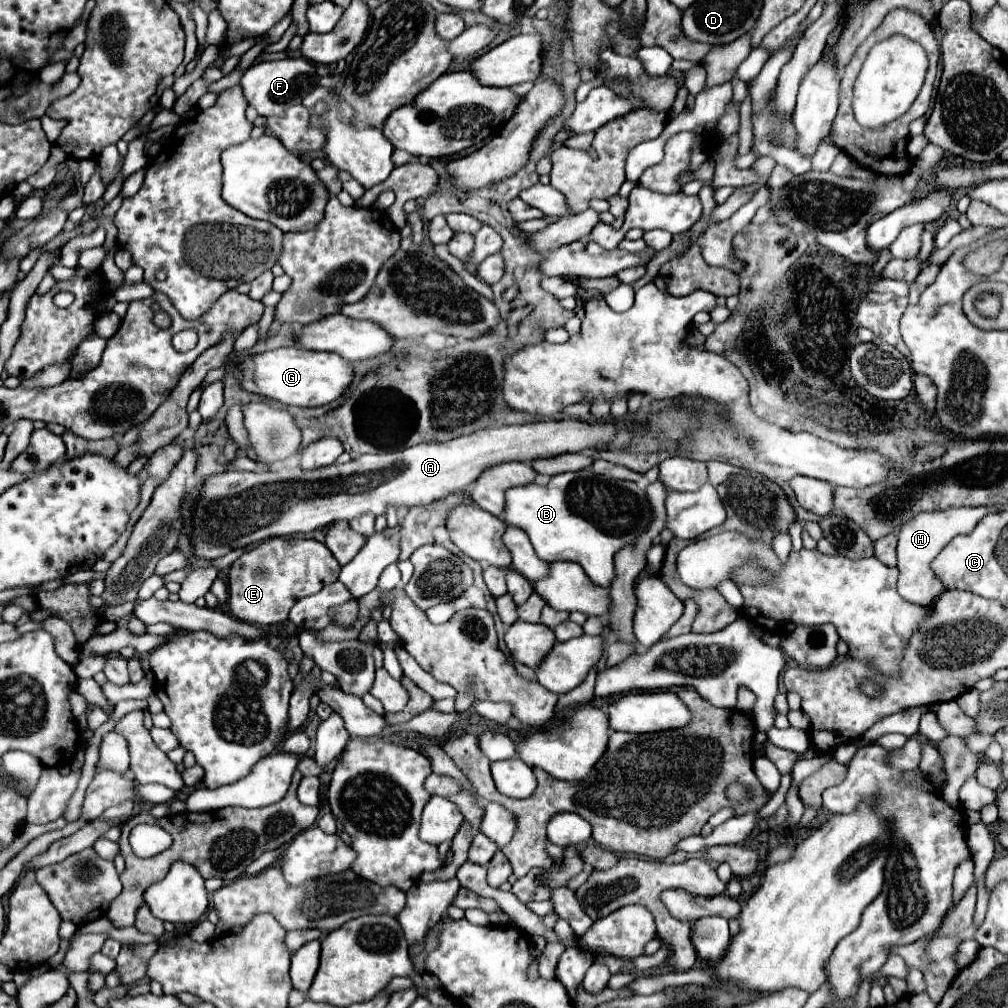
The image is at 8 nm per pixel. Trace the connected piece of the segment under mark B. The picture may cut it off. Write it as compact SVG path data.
M591 469L561 473L551 477L543 485L529 483L525 487L513 487L507 491L505 497L507 497L507 509L503 515L505 523L523 529L529 535L531 545L541 559L549 563L555 561L579 563L587 573L587 577L601 587L609 587L615 579L615 563L613 563L615 553L625 545L633 545L633 541L639 535L643 535L653 521L653 511L643 489L639 489L631 481L615 481L605 475L597 475Z

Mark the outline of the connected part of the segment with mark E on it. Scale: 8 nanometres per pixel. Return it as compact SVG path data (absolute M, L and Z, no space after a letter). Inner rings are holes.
M273 537L241 555L229 571L229 599L231 615L239 621L269 627L289 617L291 607L325 585L337 581L341 567L333 553L315 539Z

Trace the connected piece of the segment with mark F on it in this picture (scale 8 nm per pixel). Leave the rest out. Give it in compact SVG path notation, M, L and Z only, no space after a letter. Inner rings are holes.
M289 57L289 59L281 59L281 61L261 61L257 65L251 65L239 85L243 89L243 95L247 99L249 105L255 107L255 111L263 117L271 117L271 115L283 115L285 109L297 105L303 101L305 95L309 95L309 91L313 91L317 87L317 75L315 75L315 65L303 57Z

